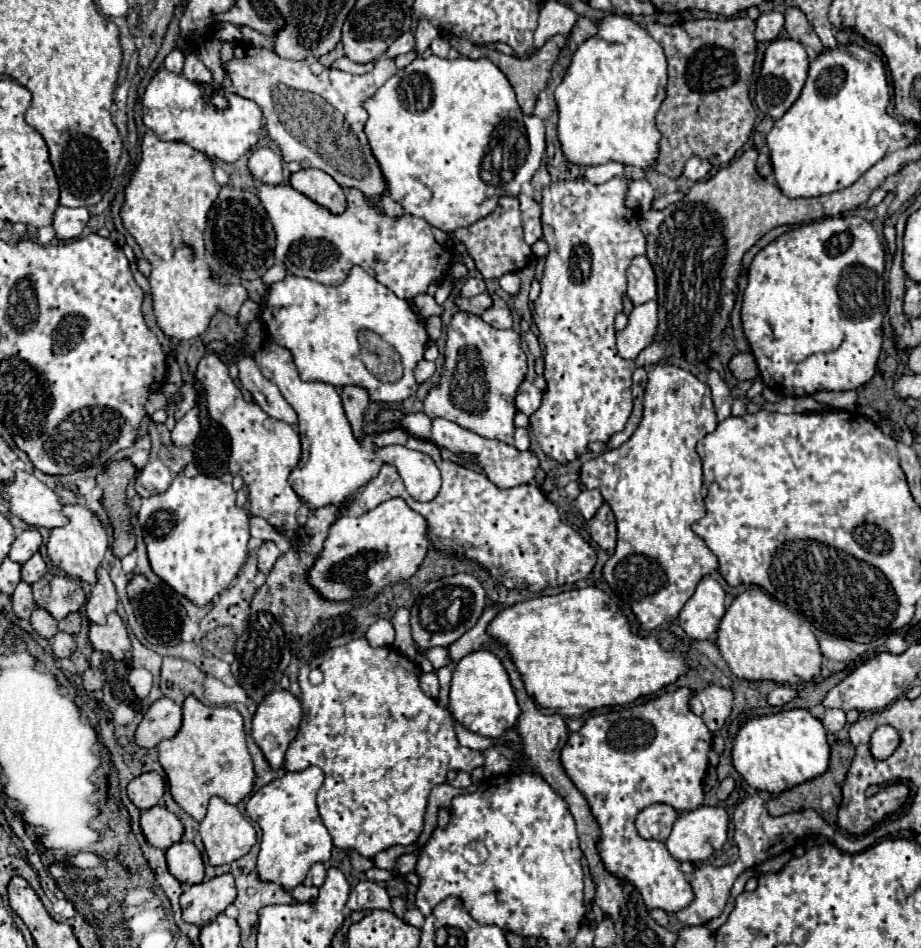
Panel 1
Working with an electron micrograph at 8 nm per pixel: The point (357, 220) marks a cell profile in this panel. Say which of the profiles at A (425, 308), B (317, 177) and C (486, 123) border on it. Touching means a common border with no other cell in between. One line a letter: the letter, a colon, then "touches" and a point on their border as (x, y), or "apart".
A: touches (417, 294)
B: touches (319, 203)
C: touches (419, 217)

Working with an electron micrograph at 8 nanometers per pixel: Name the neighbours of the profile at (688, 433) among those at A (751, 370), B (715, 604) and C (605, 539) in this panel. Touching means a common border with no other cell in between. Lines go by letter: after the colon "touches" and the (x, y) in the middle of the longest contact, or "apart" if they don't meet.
A: apart
B: touches (691, 595)
C: touches (615, 524)

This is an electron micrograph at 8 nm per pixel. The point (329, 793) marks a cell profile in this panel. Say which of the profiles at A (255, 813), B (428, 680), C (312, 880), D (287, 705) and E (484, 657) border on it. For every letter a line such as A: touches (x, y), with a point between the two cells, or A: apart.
A: touches (316, 797)
B: touches (423, 691)
C: apart
D: touches (297, 732)
E: touches (451, 713)

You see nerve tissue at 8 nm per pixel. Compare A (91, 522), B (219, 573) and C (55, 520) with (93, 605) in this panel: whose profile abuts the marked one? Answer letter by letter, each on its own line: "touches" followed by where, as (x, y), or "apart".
A: touches (96, 575)
B: apart
C: apart

